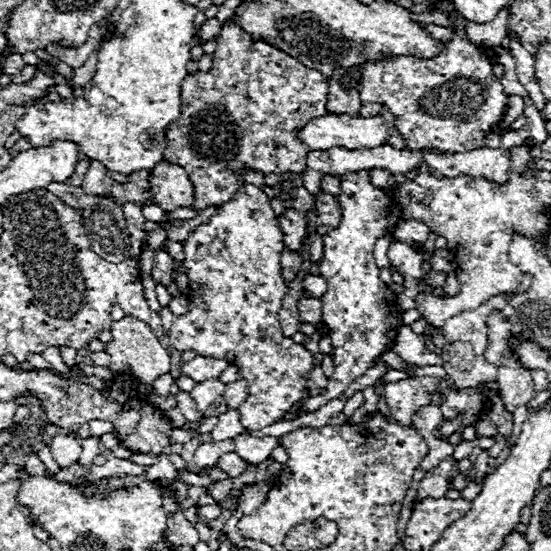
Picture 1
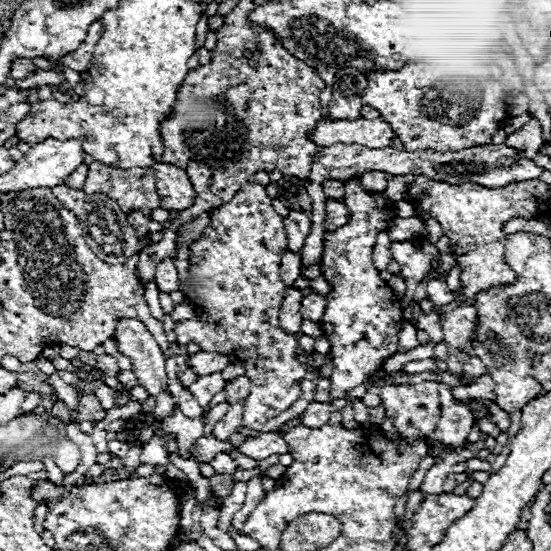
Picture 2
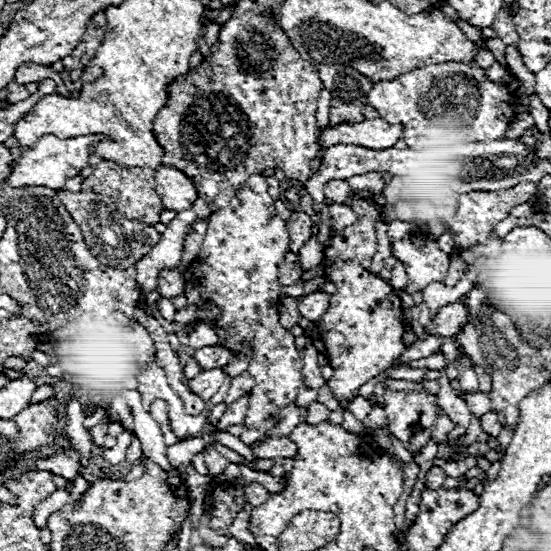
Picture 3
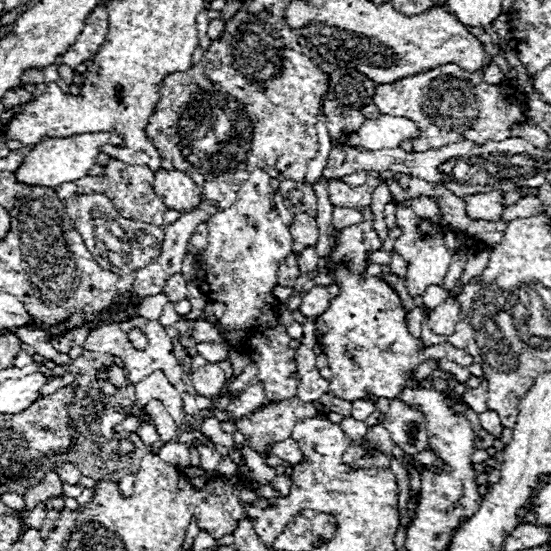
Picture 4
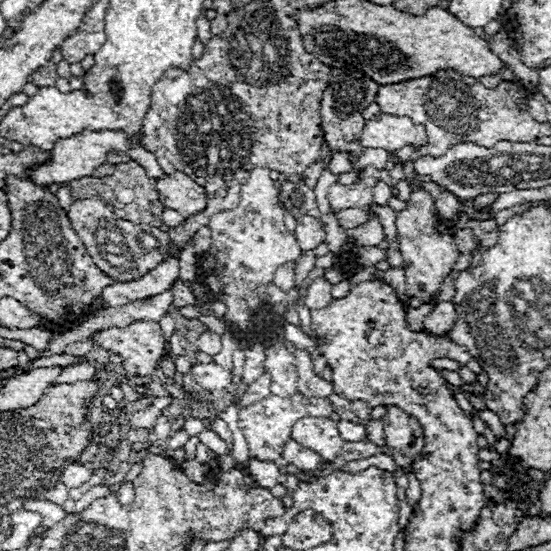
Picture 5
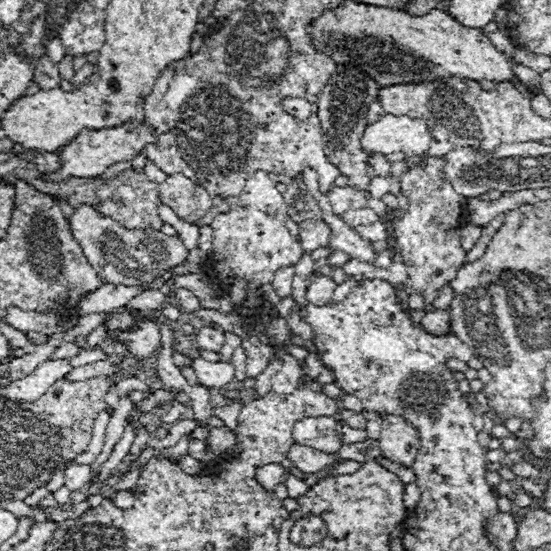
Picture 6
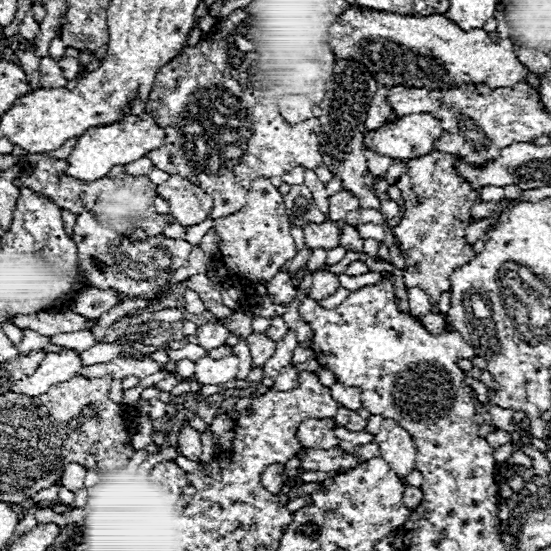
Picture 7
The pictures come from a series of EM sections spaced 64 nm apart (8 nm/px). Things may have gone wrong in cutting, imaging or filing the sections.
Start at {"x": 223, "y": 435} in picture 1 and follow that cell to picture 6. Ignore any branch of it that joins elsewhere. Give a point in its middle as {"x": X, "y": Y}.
{"x": 263, "y": 384}

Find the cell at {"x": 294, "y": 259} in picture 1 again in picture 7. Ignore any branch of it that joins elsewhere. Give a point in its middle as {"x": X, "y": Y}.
{"x": 281, "y": 290}

